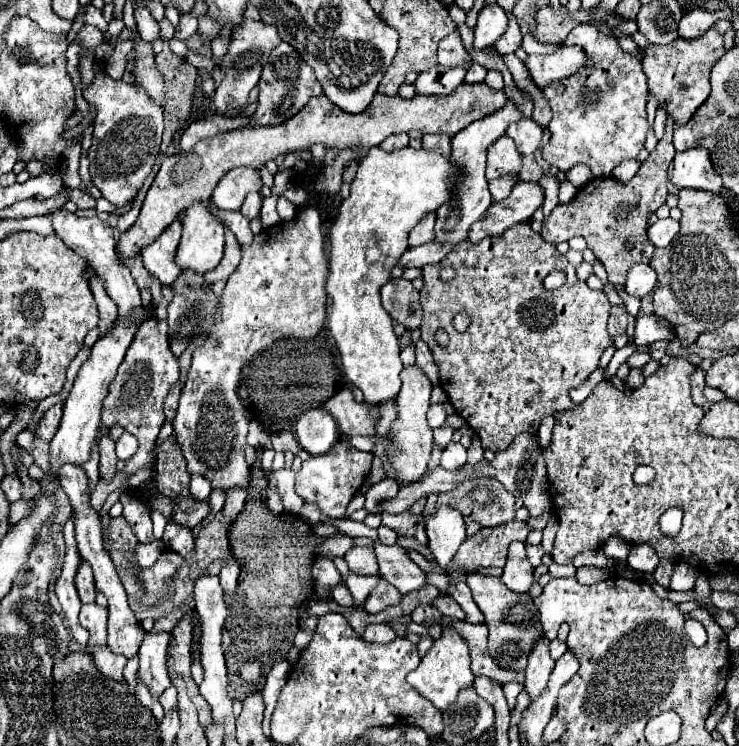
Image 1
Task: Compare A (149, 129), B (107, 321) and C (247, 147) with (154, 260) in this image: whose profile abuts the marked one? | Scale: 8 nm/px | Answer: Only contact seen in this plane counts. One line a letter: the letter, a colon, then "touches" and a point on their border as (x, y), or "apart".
A: apart
B: apart
C: touches (159, 234)

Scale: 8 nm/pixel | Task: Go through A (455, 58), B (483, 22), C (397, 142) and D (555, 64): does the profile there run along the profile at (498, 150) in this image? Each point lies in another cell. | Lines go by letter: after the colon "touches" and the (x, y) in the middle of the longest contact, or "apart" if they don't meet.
A: apart
B: apart
C: apart
D: apart

